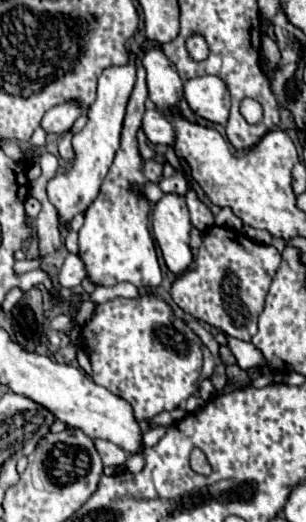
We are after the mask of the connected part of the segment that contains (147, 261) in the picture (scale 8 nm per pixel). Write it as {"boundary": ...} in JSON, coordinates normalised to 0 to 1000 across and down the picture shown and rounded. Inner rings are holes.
{"boundary":[[[448,126],[448,157],[428,176],[408,234],[395,245],[395,280],[376,307],[330,352],[324,375],[278,406],[278,429],[258,437],[258,494],[278,502],[284,529],[304,544],[376,548],[389,540],[428,540],[454,552],[507,552],[526,544],[526,513],[513,494],[507,466],[487,444],[487,387],[467,379],[467,360],[480,349],[513,352],[533,318],[507,307],[467,307],[454,295],[448,251],[464,238],[480,192],[474,130]]]}

